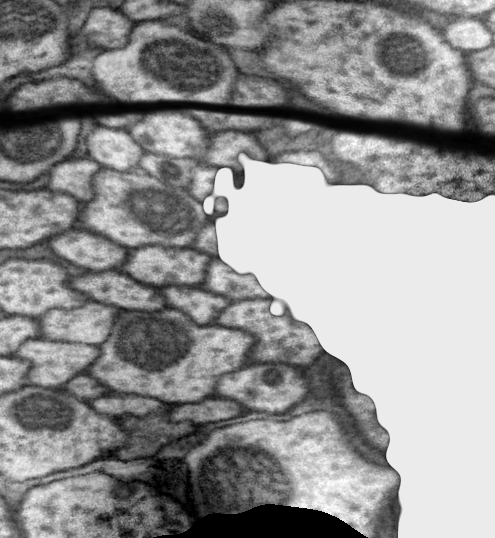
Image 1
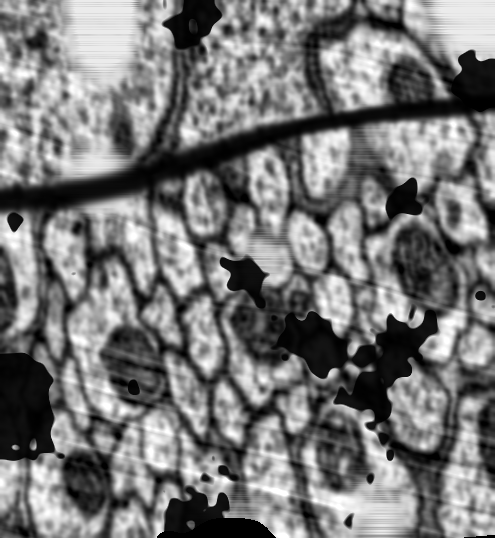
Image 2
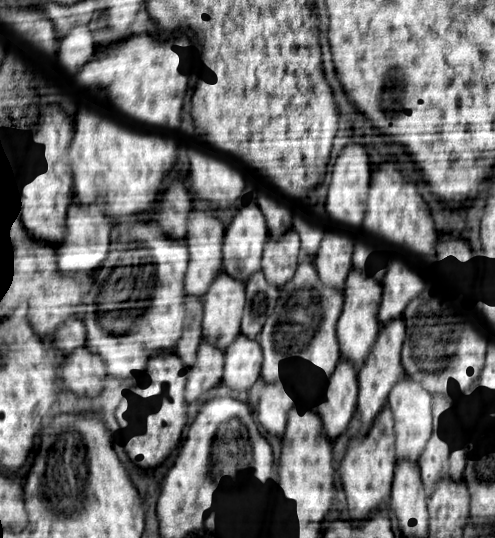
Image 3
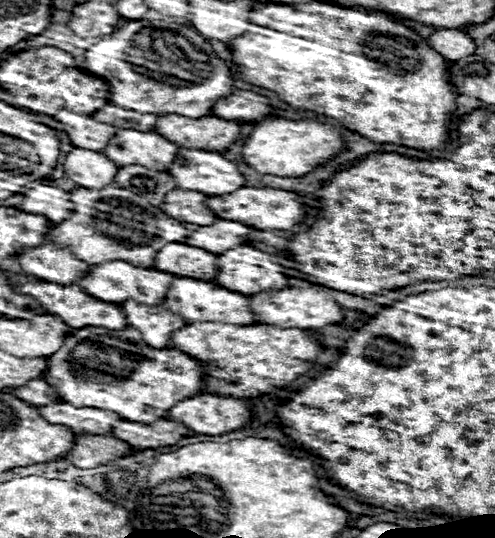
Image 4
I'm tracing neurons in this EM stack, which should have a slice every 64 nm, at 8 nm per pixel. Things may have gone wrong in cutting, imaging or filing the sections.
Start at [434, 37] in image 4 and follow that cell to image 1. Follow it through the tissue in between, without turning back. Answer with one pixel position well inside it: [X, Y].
[468, 34]

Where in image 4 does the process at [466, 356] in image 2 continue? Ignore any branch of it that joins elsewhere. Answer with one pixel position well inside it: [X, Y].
[98, 19]

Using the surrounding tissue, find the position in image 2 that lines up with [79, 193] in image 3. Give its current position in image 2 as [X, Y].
[463, 167]

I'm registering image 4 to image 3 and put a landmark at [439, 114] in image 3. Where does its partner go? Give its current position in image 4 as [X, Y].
[366, 396]

